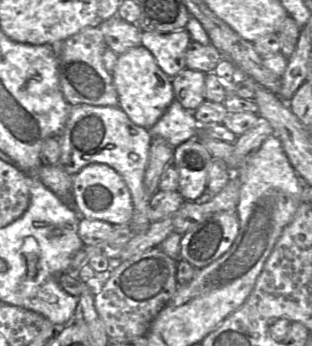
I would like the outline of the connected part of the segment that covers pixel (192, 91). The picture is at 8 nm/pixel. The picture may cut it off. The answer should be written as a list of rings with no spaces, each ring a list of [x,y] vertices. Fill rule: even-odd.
[[[185,68],[172,78],[175,99],[193,113],[205,101],[206,73]]]

